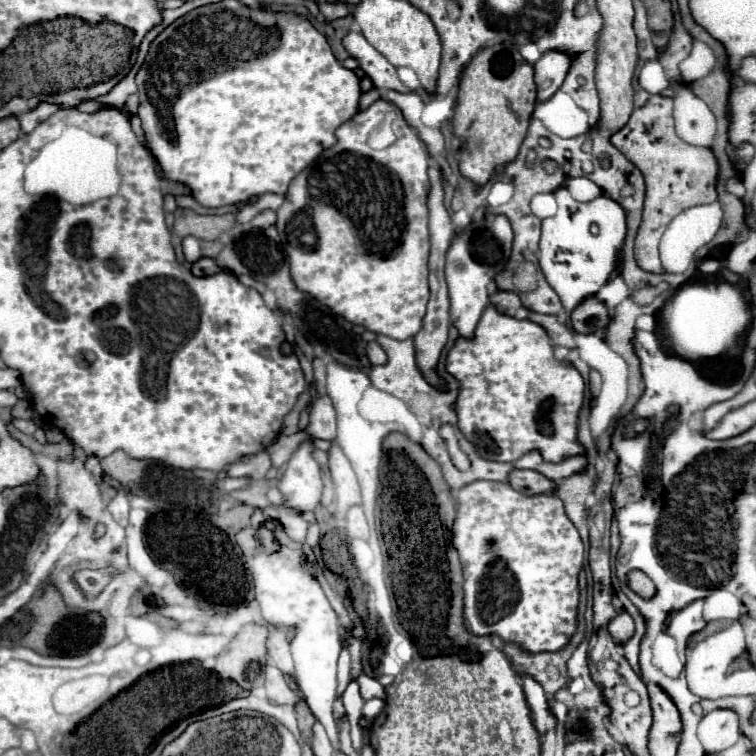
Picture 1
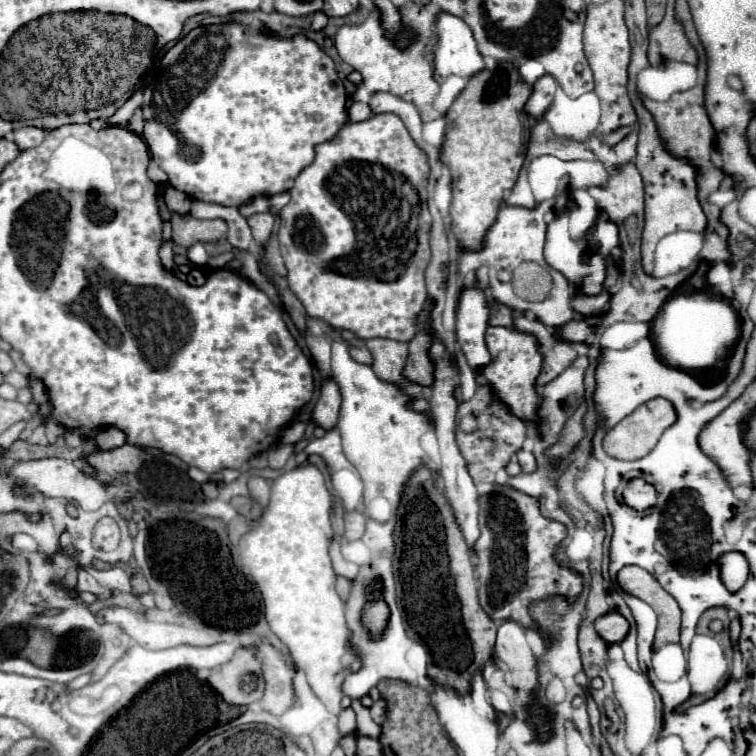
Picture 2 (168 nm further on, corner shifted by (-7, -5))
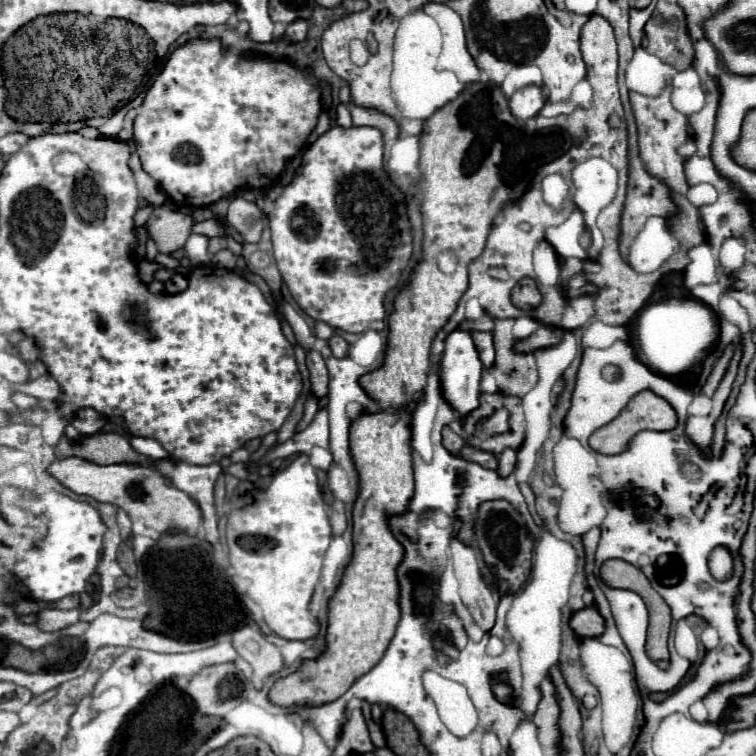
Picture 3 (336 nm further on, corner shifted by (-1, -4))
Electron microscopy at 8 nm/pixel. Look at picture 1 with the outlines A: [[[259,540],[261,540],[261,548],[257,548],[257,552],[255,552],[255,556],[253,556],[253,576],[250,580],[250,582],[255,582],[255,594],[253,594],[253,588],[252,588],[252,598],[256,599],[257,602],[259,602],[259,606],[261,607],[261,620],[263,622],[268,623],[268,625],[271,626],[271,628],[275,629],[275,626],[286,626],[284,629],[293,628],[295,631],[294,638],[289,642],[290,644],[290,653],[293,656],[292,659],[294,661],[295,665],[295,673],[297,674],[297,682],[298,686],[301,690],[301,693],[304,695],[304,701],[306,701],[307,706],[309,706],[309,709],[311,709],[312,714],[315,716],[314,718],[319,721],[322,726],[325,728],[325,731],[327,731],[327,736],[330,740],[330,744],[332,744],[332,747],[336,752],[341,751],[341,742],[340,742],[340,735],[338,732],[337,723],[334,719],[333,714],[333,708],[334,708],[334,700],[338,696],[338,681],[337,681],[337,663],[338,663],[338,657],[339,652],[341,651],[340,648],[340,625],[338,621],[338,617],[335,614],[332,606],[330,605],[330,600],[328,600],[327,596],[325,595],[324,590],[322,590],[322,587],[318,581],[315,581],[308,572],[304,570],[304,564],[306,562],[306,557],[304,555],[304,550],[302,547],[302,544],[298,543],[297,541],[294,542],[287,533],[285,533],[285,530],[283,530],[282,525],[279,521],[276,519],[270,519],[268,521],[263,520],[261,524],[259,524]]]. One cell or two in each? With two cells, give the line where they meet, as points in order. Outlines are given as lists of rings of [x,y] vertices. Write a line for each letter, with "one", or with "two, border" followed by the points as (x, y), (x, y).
A: one

